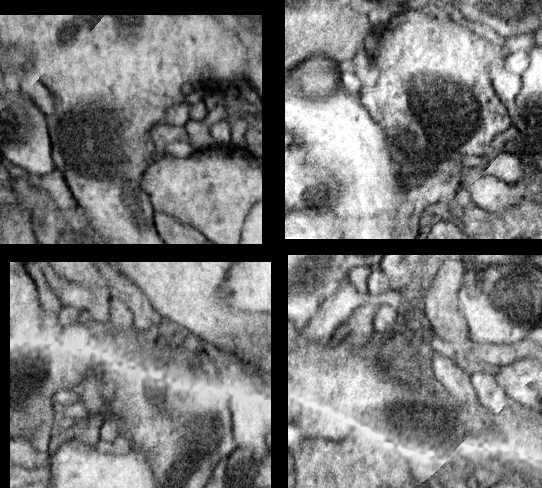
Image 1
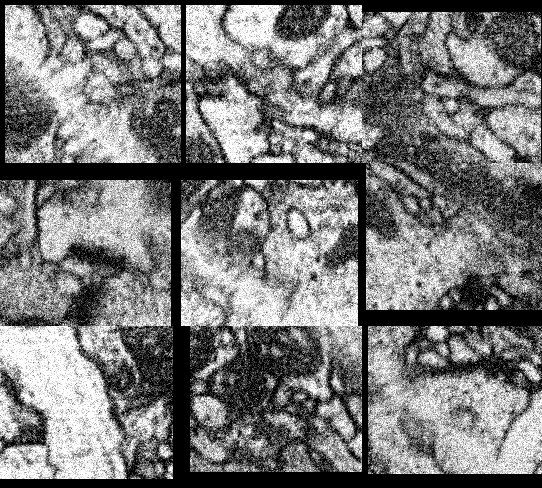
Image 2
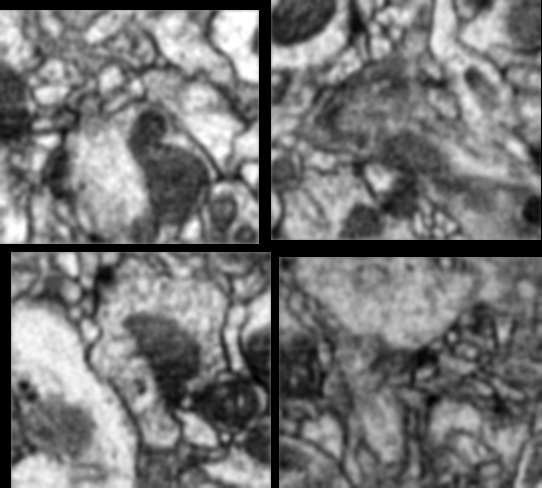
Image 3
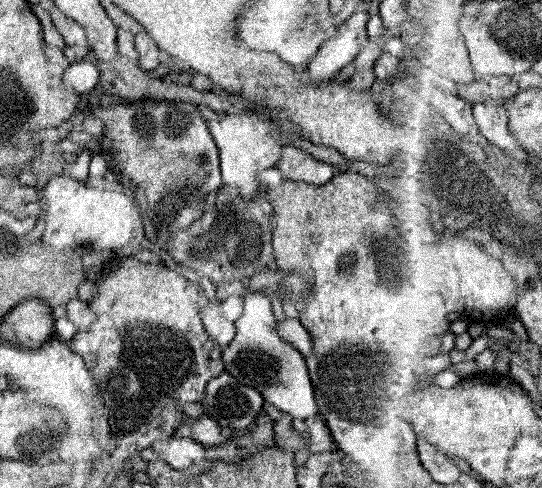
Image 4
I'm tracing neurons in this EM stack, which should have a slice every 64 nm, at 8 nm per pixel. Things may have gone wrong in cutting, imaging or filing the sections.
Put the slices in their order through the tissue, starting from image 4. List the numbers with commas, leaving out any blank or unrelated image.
4, 1, 2, 3

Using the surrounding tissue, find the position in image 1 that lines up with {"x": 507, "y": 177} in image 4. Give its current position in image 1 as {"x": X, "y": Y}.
{"x": 522, "y": 431}

